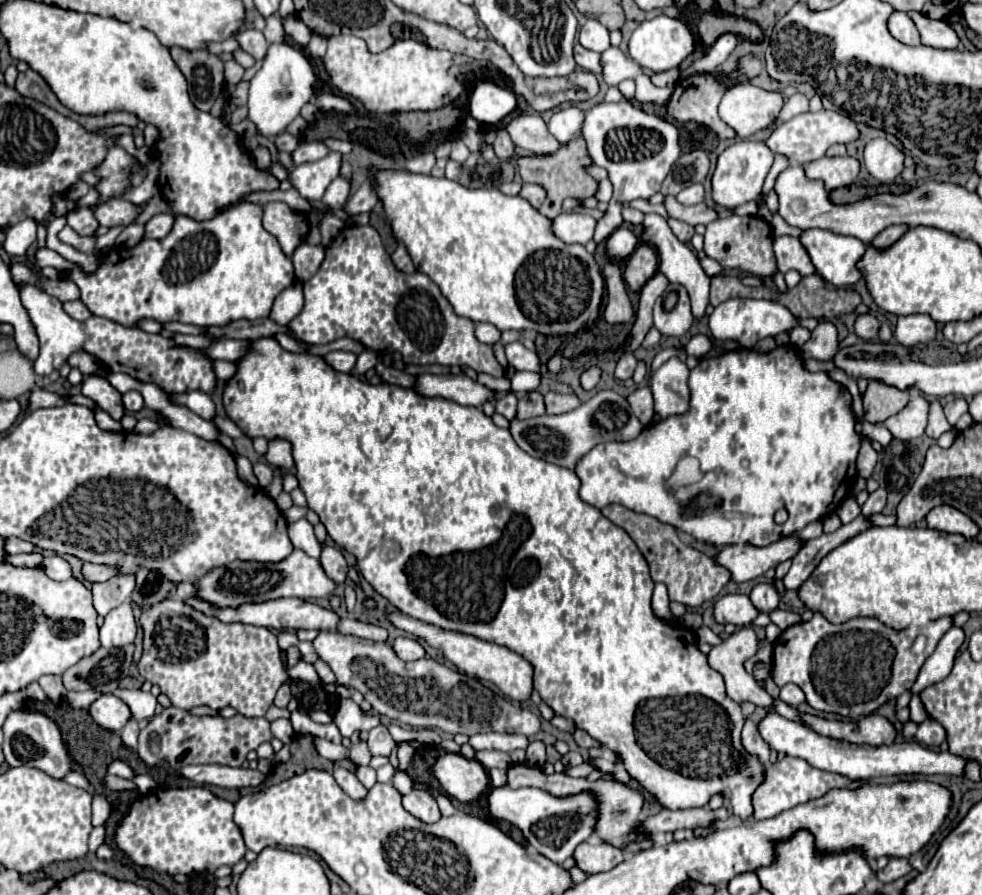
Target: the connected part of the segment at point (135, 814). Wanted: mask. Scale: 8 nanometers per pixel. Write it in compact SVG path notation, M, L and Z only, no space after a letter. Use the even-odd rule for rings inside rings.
M205 787L155 789L137 799L117 827L115 841L137 865L169 875L189 875L193 871L213 873L221 865L235 865L247 851L241 831L233 823L233 803L215 797ZM197 815L205 815L205 821L197 821Z

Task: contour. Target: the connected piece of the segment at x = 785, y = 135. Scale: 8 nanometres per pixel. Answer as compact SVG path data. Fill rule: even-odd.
M821 109L817 113L801 113L791 121L781 123L765 143L773 153L781 153L789 157L791 165L803 165L823 157L825 151L835 143L851 143L857 139L859 139L859 129L857 129L857 123L853 123L853 119L837 111Z

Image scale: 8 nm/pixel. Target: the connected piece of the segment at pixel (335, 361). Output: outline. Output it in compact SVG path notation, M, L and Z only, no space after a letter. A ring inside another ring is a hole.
M329 351L323 359L325 359L325 363L329 363L329 367L333 367L335 371L341 371L341 373L349 373L357 363L357 355L349 353L349 351Z

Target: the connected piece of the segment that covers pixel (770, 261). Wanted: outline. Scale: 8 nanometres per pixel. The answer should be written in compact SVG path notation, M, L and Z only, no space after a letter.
M727 217L719 219L707 225L705 231L705 253L707 257L717 259L723 269L741 269L747 273L753 273L757 277L769 277L777 271L775 257L773 257L773 235L769 223L765 223L761 217Z

